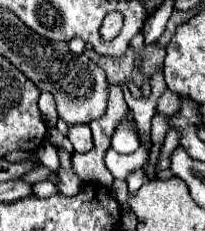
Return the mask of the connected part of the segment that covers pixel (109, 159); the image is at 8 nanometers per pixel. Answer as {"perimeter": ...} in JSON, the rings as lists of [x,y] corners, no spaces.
{"perimeter":[[[140,146],[134,154],[118,154],[114,148],[108,148],[104,154],[104,164],[110,170],[110,174],[118,180],[126,180],[126,176],[130,174],[130,170],[136,170],[140,166],[148,166],[150,160],[150,152]]]}

